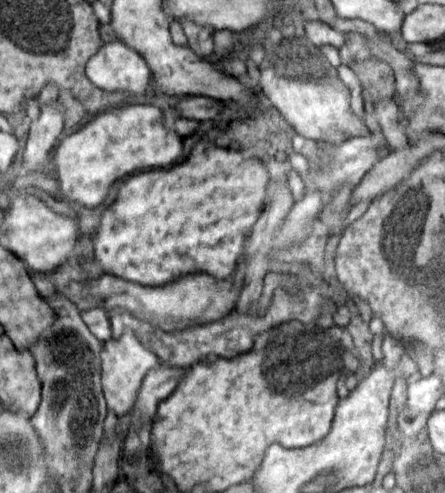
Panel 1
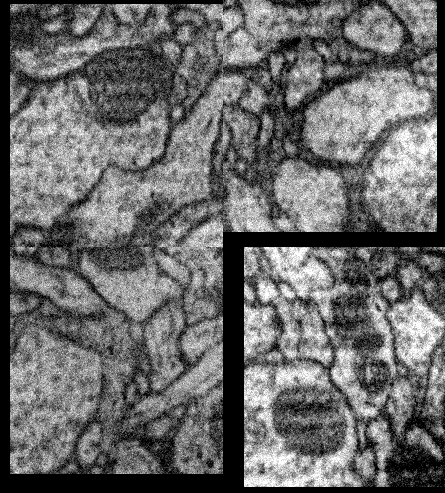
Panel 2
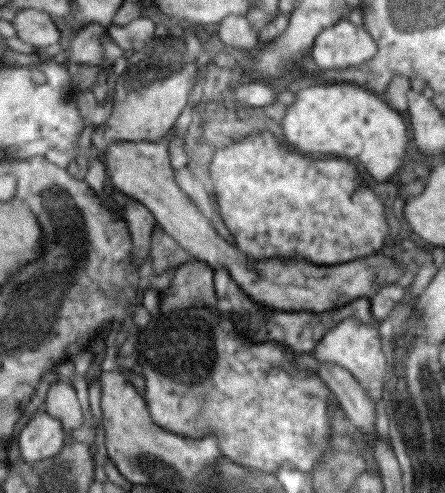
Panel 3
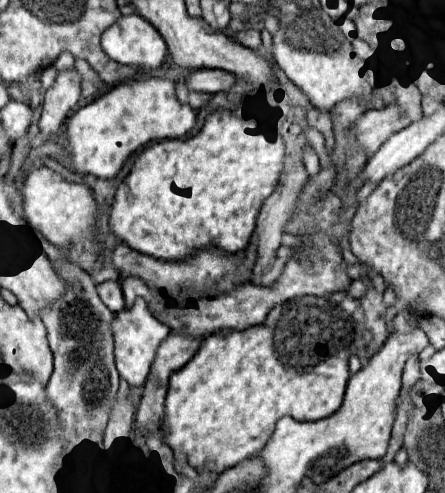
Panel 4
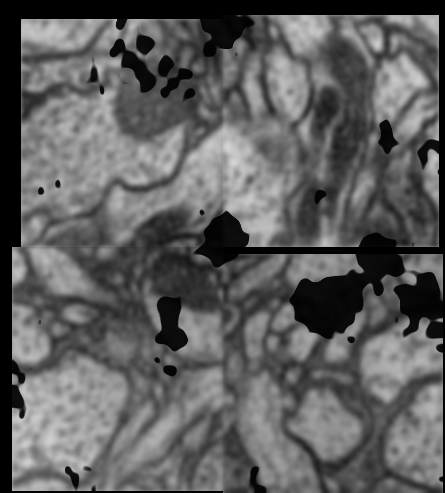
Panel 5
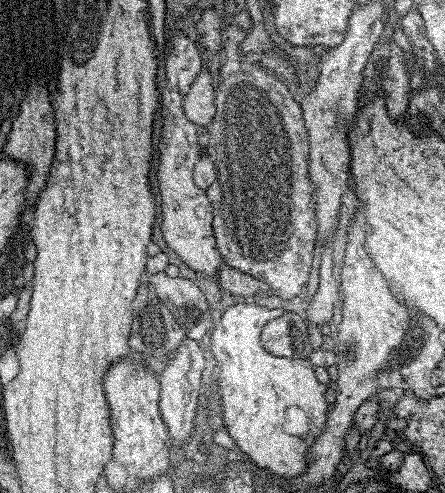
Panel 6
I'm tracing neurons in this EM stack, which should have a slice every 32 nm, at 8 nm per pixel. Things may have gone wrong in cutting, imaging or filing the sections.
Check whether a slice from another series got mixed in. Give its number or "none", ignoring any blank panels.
6

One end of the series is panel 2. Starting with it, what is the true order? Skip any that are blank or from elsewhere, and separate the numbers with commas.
2, 4, 1, 5, 3

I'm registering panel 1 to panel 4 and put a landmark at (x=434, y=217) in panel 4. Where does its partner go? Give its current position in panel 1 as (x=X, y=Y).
(x=420, y=243)

